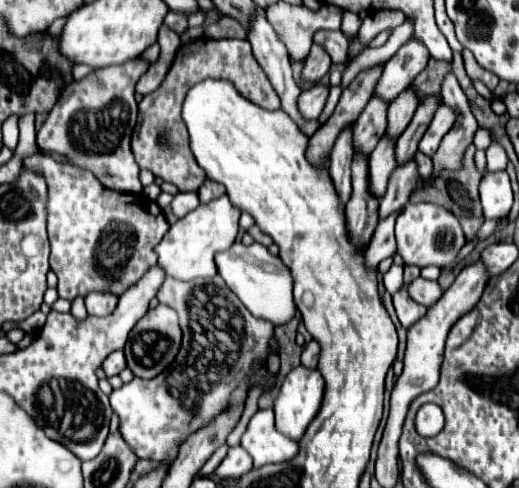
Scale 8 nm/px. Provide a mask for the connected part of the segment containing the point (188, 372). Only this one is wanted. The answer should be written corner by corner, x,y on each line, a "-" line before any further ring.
213,276
203,282
167,278
157,292
157,298
179,314
183,330
181,348
175,360
159,376
151,380
133,378
119,390
113,390
109,398
113,410
119,414
119,432
133,452
139,458
173,462
187,436
209,426
227,410
229,398
241,380
251,376
249,388
261,386
263,392
275,386
277,374
271,374
267,366
259,366
257,372
253,368
255,362
263,362
267,358
273,326
249,314
221,276

